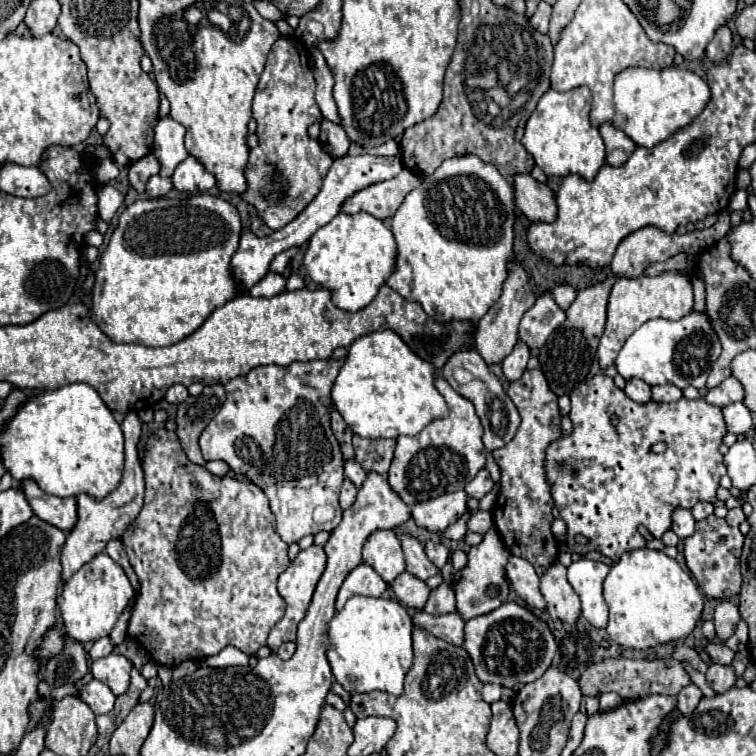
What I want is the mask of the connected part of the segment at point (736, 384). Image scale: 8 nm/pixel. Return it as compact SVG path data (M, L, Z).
M728 377L726 381L722 381L718 387L706 391L706 397L704 397L710 405L716 405L716 407L726 407L734 401L742 401L744 399L744 387L742 383L736 379L736 377Z

